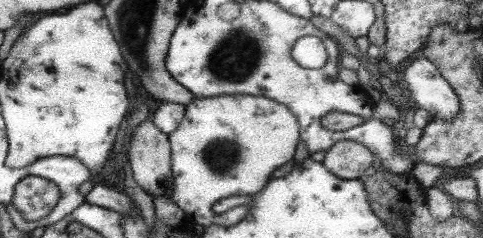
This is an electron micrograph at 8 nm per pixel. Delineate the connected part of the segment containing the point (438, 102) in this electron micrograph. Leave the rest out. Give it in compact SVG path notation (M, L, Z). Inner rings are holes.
M415 59L403 76L414 107L423 108L440 120L454 118L459 110L458 97L428 59Z

